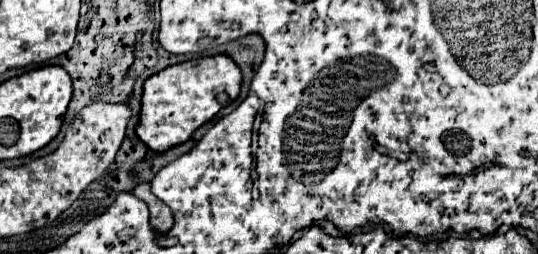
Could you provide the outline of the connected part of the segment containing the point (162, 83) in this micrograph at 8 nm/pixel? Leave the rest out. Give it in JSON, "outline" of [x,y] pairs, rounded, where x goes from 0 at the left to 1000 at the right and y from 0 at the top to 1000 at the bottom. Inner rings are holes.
{"outline":[[[396,217],[318,256],[281,295],[266,335],[262,461],[251,500],[255,539],[288,602],[303,602],[344,563],[362,508],[396,469],[418,413],[441,390],[448,280],[422,217]]]}

